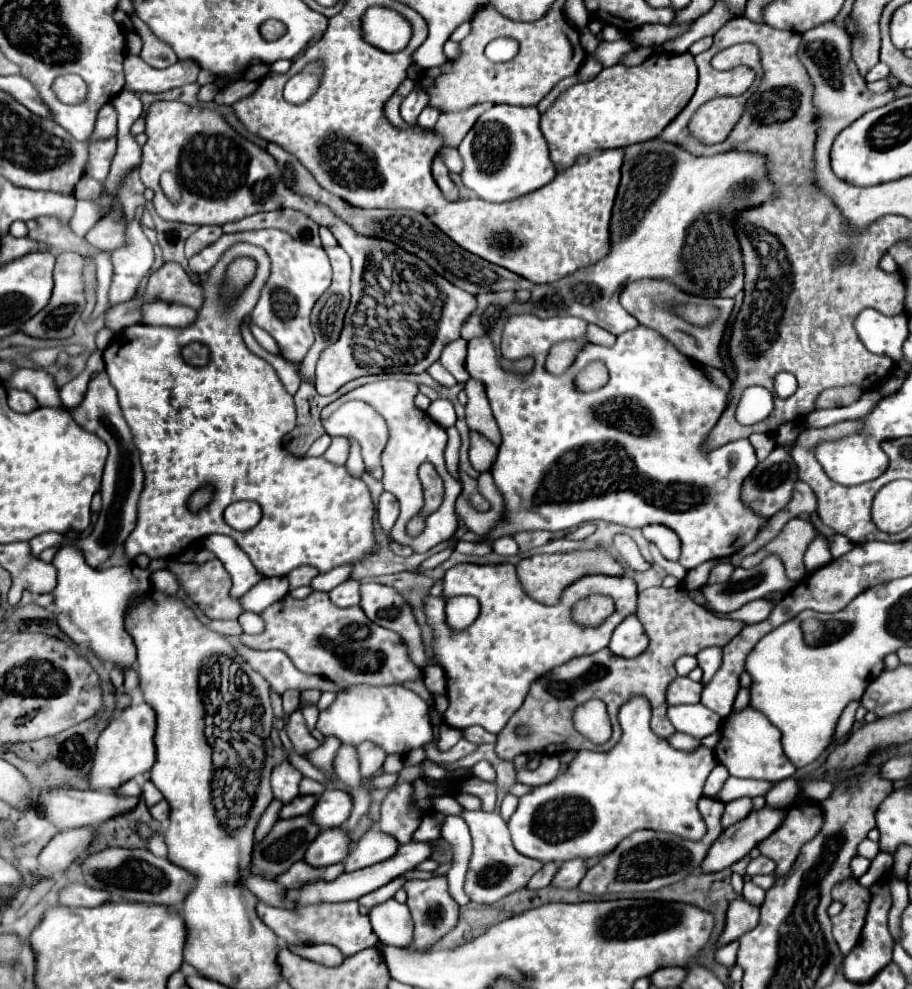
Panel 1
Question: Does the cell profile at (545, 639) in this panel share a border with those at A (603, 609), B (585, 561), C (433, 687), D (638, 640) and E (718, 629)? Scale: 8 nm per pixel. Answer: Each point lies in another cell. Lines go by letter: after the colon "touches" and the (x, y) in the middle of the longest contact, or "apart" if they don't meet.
A: touches (586, 596)
B: touches (562, 590)
C: touches (445, 677)
D: touches (617, 625)
E: touches (539, 678)

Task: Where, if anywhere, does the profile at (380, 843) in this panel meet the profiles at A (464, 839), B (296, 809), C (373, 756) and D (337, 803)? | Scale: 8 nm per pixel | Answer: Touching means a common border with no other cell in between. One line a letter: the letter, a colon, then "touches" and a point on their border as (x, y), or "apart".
A: apart
B: apart
C: apart
D: apart

